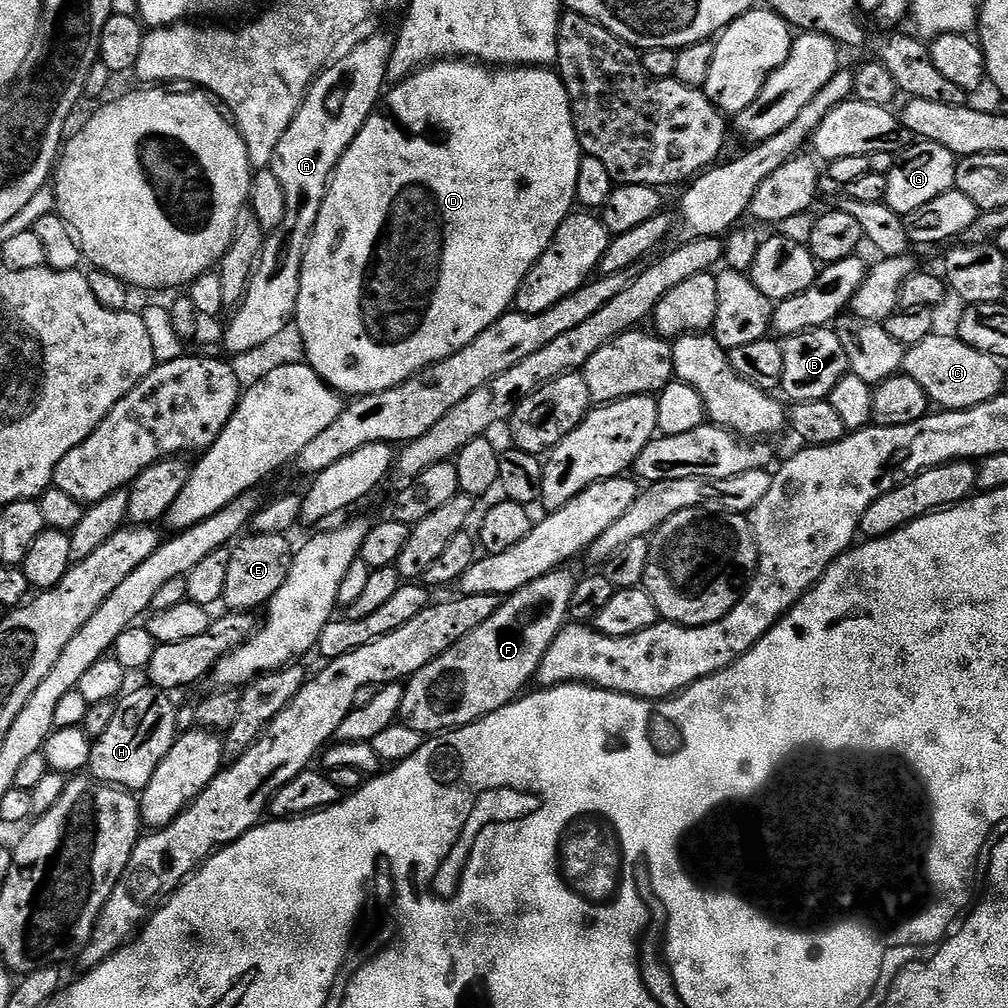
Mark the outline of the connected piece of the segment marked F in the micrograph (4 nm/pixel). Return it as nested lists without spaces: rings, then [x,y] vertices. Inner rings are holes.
[[[571,567],[556,571],[522,586],[478,630],[470,630],[446,654],[434,658],[404,684],[400,720],[425,734],[451,732],[502,710],[535,681],[546,650],[568,620],[570,594],[578,579]]]

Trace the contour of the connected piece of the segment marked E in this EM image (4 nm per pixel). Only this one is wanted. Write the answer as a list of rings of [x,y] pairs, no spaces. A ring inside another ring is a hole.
[[[248,534],[232,548],[230,571],[226,574],[226,590],[222,601],[227,611],[255,613],[256,608],[263,609],[274,598],[274,594],[282,590],[282,582],[286,582],[286,574],[290,574],[294,555],[294,544],[288,539],[287,535]]]

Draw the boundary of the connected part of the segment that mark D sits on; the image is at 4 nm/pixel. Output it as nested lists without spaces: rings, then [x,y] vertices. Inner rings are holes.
[[[449,58],[425,65],[417,69],[411,76],[408,76],[407,79],[389,87],[376,111],[370,114],[370,118],[364,123],[362,130],[354,138],[354,142],[346,150],[346,154],[342,154],[342,158],[336,167],[336,172],[332,175],[332,180],[328,184],[328,193],[322,202],[322,210],[318,214],[318,222],[314,226],[312,237],[308,240],[308,248],[304,252],[302,274],[300,275],[300,285],[298,286],[298,306],[296,307],[294,322],[301,331],[302,342],[305,344],[304,355],[306,363],[323,378],[324,383],[329,384],[336,392],[348,398],[359,398],[361,396],[369,396],[375,392],[385,392],[391,388],[396,388],[398,385],[406,383],[416,373],[431,366],[431,364],[450,358],[458,350],[470,346],[470,342],[474,342],[474,338],[478,338],[478,334],[482,334],[499,316],[503,316],[505,312],[513,307],[516,295],[526,278],[526,274],[532,269],[534,262],[538,262],[538,258],[542,258],[542,254],[550,246],[558,226],[562,226],[565,218],[572,215],[574,205],[576,204],[578,166],[581,159],[582,149],[578,142],[576,127],[574,126],[572,103],[568,97],[568,91],[559,75],[547,67],[500,68],[499,70],[493,70],[491,67],[479,62],[473,62],[467,58]]]

